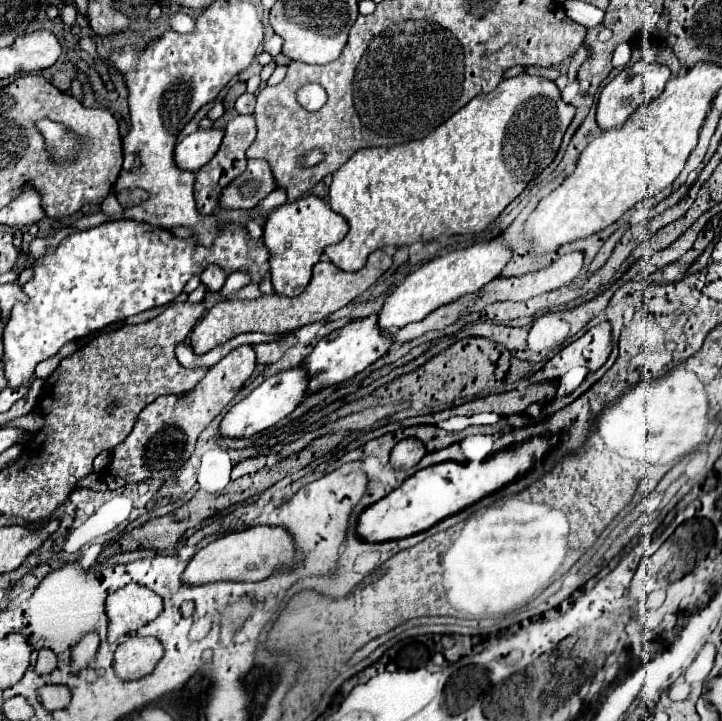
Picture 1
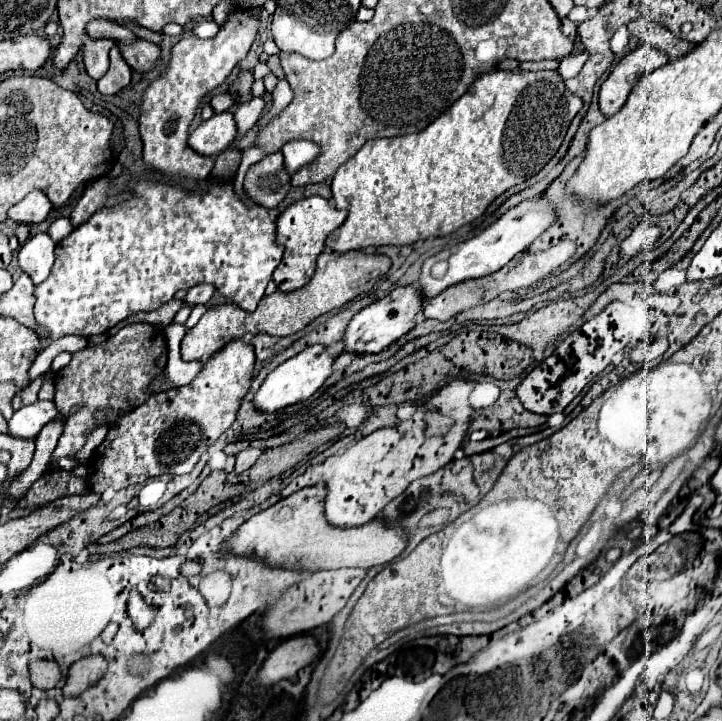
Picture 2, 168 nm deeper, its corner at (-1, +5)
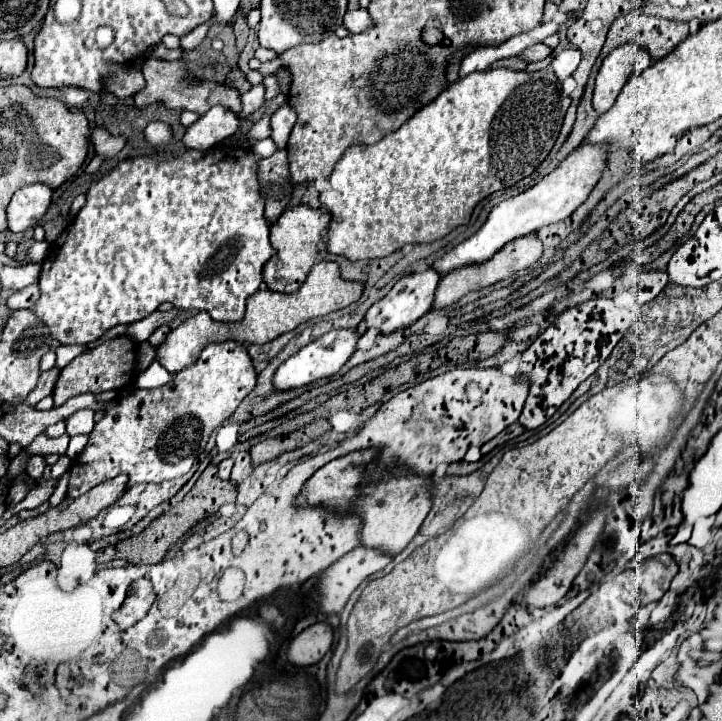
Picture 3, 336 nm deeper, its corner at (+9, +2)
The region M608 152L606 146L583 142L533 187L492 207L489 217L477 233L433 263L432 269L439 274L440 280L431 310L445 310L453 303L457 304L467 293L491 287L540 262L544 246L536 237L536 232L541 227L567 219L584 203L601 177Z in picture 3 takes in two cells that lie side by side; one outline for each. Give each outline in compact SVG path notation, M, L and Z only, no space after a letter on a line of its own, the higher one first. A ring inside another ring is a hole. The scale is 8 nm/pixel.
M583 142L533 187L514 197L510 196L492 207L489 217L479 231L437 259L432 269L440 278L444 278L444 275L450 274L453 270L464 269L467 266L482 266L496 256L503 247L508 246L508 243L516 242L517 239L525 238L529 234L536 234L541 227L567 219L581 203L584 203L599 181L606 165L608 152L606 146L593 146Z
M529 234L525 238L517 239L516 242L508 243L508 246L503 247L501 251L496 253L496 256L493 256L492 259L489 259L489 262L482 264L482 266L467 266L464 269L453 270L450 274L444 275L444 278L440 278L431 310L445 310L453 303L457 304L457 301L461 297L465 297L467 293L491 287L491 285L515 275L518 271L534 266L543 257L543 249L544 246L541 244L541 240L536 237L536 234Z

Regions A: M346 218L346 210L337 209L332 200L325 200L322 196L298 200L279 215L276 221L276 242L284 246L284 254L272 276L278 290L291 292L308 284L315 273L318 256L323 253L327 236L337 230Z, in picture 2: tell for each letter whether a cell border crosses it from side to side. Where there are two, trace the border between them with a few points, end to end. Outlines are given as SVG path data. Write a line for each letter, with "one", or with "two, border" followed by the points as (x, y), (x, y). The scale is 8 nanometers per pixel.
A: one

